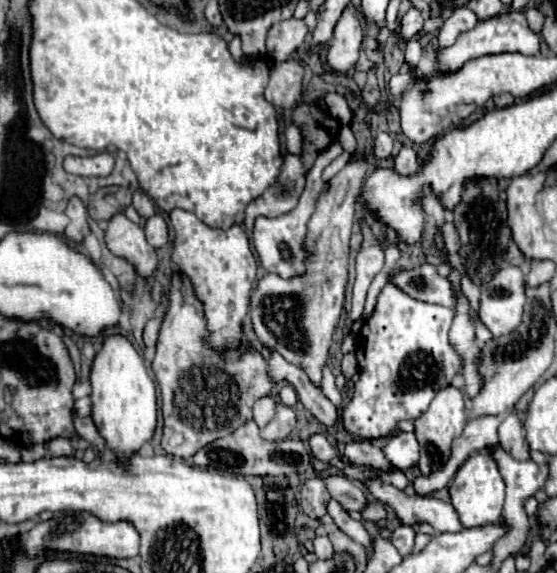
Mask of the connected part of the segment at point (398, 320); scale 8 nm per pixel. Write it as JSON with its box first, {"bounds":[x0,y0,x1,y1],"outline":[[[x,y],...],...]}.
{"bounds":[341,282,463,440],"outline":[[[389,282],[385,284],[383,292],[377,298],[377,306],[371,318],[363,324],[363,328],[357,334],[355,354],[359,360],[359,380],[353,386],[351,402],[343,408],[341,414],[341,422],[351,436],[371,440],[393,434],[397,430],[399,420],[415,420],[417,416],[421,416],[429,408],[437,390],[451,384],[453,376],[461,370],[463,362],[459,360],[459,354],[455,352],[455,348],[451,348],[449,342],[449,328],[453,324],[453,318],[453,308],[413,300],[397,286]]]}

